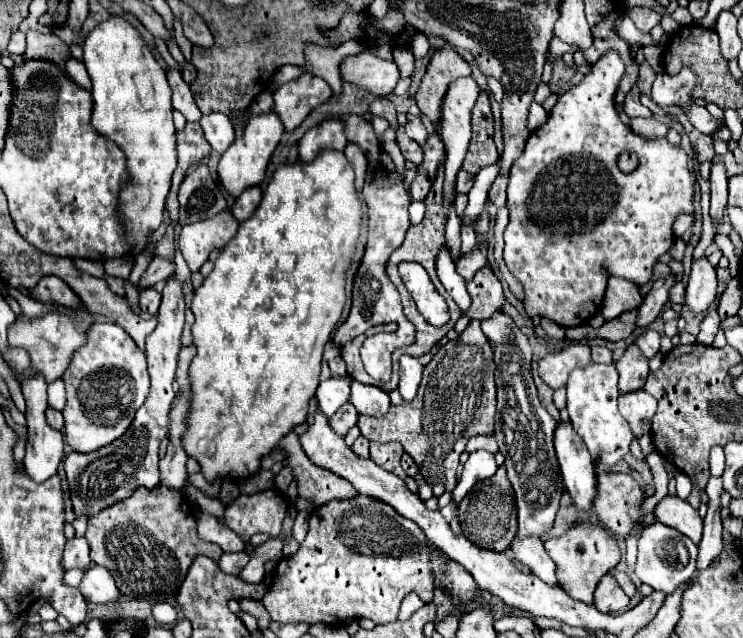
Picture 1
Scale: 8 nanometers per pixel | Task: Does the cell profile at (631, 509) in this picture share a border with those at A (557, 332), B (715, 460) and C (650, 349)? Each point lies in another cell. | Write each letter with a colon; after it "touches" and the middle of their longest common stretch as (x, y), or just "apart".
A: apart
B: apart
C: apart

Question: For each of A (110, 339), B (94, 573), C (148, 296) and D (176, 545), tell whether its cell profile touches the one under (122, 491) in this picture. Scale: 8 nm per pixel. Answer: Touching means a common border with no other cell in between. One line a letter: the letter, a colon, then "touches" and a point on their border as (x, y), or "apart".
A: touches (133, 414)
B: apart
C: touches (159, 304)
D: touches (124, 498)

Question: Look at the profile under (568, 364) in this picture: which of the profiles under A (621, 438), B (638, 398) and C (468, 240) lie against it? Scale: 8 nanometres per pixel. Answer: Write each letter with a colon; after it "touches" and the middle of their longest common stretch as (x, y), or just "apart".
A: touches (574, 369)
B: apart
C: apart

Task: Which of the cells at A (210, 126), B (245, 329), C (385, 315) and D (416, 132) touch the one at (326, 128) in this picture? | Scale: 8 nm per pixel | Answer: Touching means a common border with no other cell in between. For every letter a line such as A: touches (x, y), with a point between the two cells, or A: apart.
A: apart
B: touches (318, 153)
C: touches (344, 129)
D: apart

